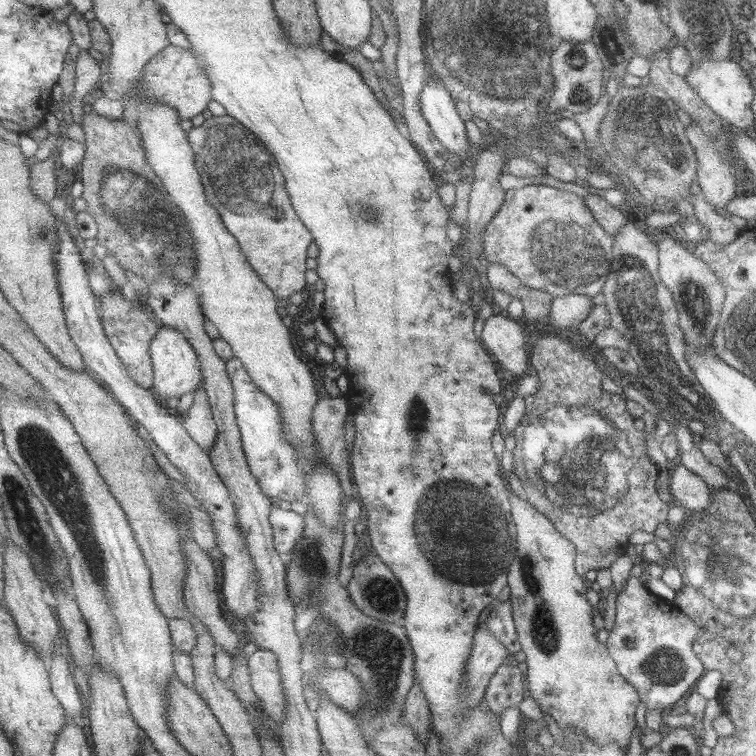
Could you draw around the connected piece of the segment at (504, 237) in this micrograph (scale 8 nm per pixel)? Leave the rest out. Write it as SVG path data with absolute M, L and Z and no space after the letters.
M538 181L532 184L509 189L506 191L506 199L501 210L495 215L495 218L485 228L485 240L483 240L483 247L485 247L485 256L489 263L499 263L505 266L513 276L515 276L521 284L534 290L545 291L553 298L559 296L567 296L568 294L584 294L585 296L593 297L595 294L601 293L602 286L607 280L607 276L611 271L611 248L613 246L613 236L605 233L599 223L591 216L589 209L584 205L584 199L581 196L575 195L569 191L557 189L548 185L543 185Z

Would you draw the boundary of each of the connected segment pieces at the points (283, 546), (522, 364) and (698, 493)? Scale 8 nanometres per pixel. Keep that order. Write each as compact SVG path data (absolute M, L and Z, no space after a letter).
M275 506L270 514L270 522L274 531L275 548L281 554L291 552L305 530L305 514Z
M496 310L484 324L483 335L485 346L493 356L497 357L497 362L502 364L505 370L508 370L514 376L515 380L525 375L527 368L527 352L525 352L525 340L523 340L523 332L521 328L513 322L513 319L508 318L505 313Z
M682 466L671 467L668 483L673 502L685 507L688 512L707 508L711 503L710 488L705 481Z

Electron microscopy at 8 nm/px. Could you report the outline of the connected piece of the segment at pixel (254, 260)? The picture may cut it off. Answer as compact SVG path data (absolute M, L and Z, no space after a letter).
M229 116L211 117L188 132L195 151L196 165L208 201L217 208L229 232L239 240L247 261L277 294L277 299L293 296L307 286L307 250L315 242L301 222L291 200L286 178L276 156L241 121Z

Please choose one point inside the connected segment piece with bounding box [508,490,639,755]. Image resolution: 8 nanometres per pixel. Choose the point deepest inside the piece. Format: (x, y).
(571, 675)

